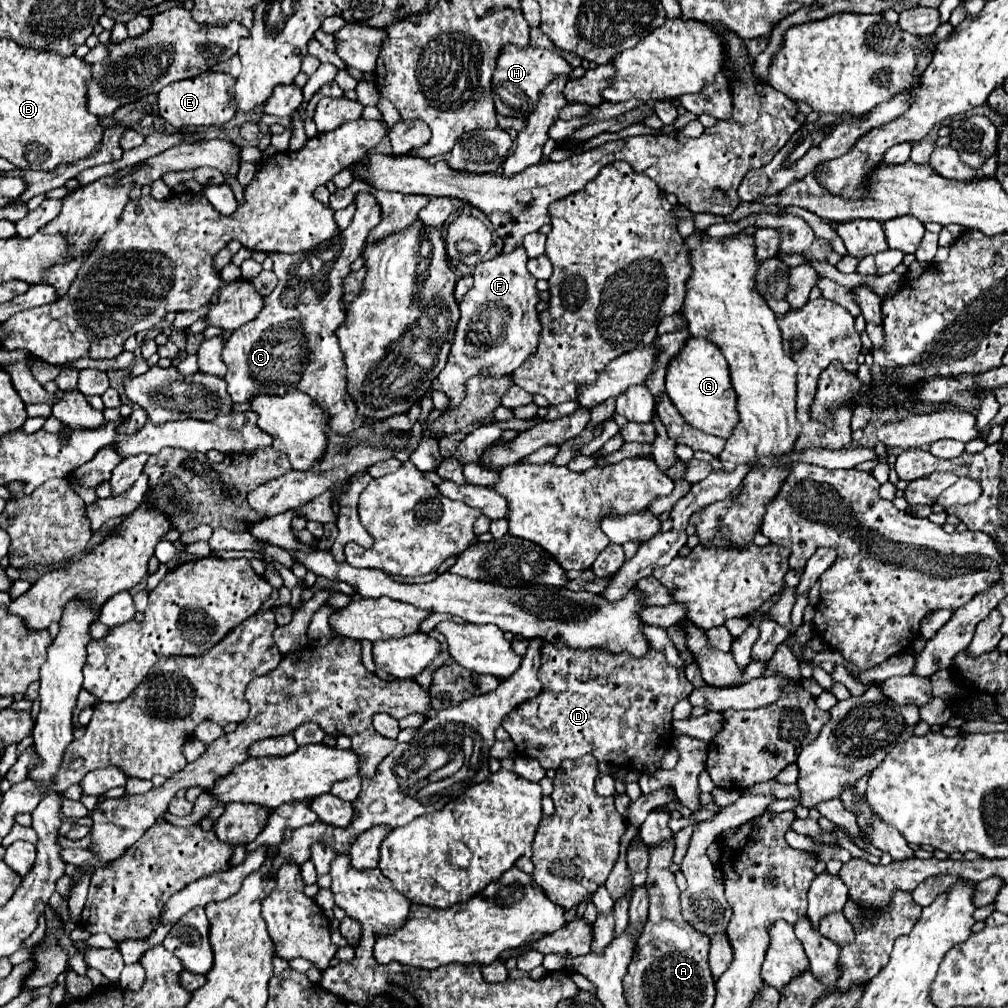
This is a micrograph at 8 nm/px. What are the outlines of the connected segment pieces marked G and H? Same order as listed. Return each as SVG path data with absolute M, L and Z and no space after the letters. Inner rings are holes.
M690 337L690 343L668 363L666 393L684 421L704 433L728 439L738 423L736 393L730 385L728 363L720 349L702 337Z
M514 45L502 47L498 61L496 61L494 77L492 77L492 99L496 105L496 113L504 115L504 117L526 119L530 115L530 111L534 111L538 105L540 89L546 87L554 77L570 75L572 71L573 67L566 59L554 51L536 49L536 47L520 49Z

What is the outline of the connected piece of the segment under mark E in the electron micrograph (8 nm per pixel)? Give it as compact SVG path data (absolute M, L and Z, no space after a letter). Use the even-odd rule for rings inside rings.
M206 71L204 75L196 75L190 79L182 79L170 83L158 93L158 111L160 115L178 131L184 127L210 127L228 123L236 111L234 103L230 103L230 87L234 85L234 77L222 71Z

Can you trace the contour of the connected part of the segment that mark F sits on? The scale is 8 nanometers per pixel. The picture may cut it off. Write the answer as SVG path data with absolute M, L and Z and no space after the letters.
M516 247L510 253L500 253L490 261L476 265L472 277L472 289L460 301L460 323L456 327L452 351L442 373L432 381L426 397L434 391L446 395L446 411L458 407L466 397L466 381L470 377L502 377L516 371L534 351L540 337L538 323L538 291L536 279L526 269L528 255L524 247Z

